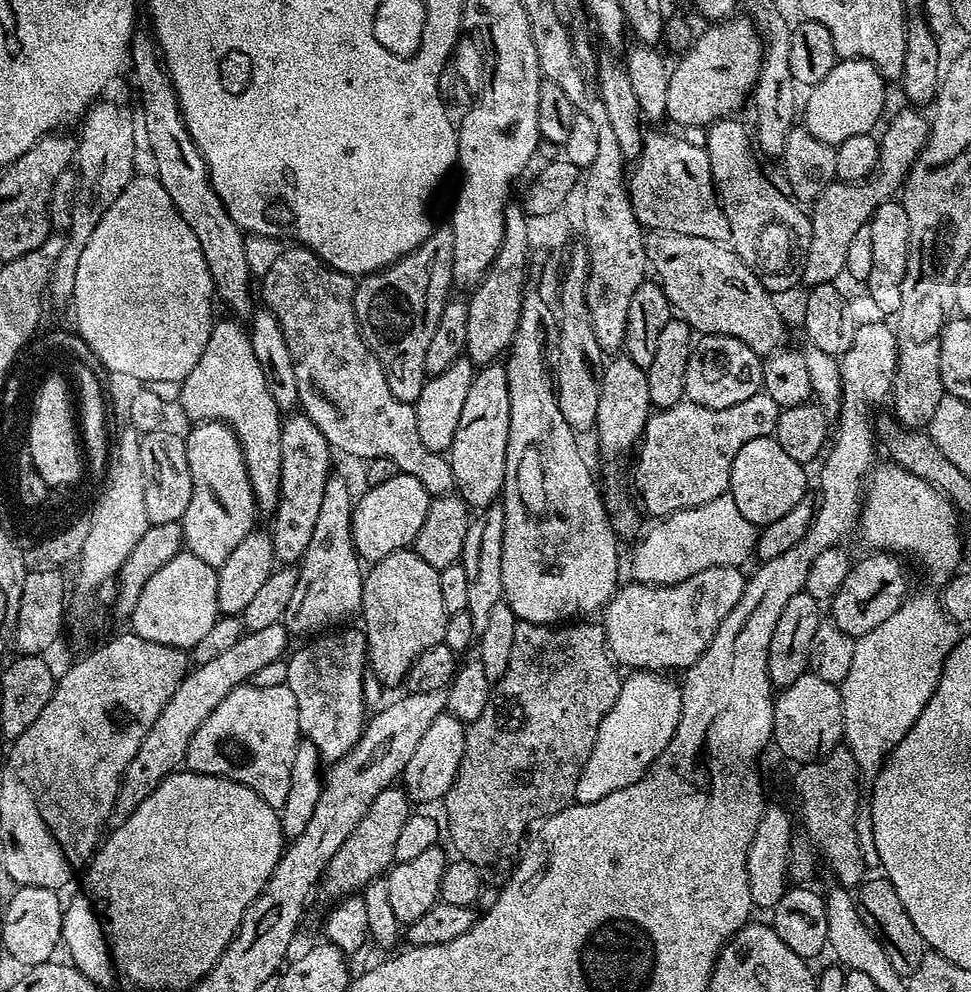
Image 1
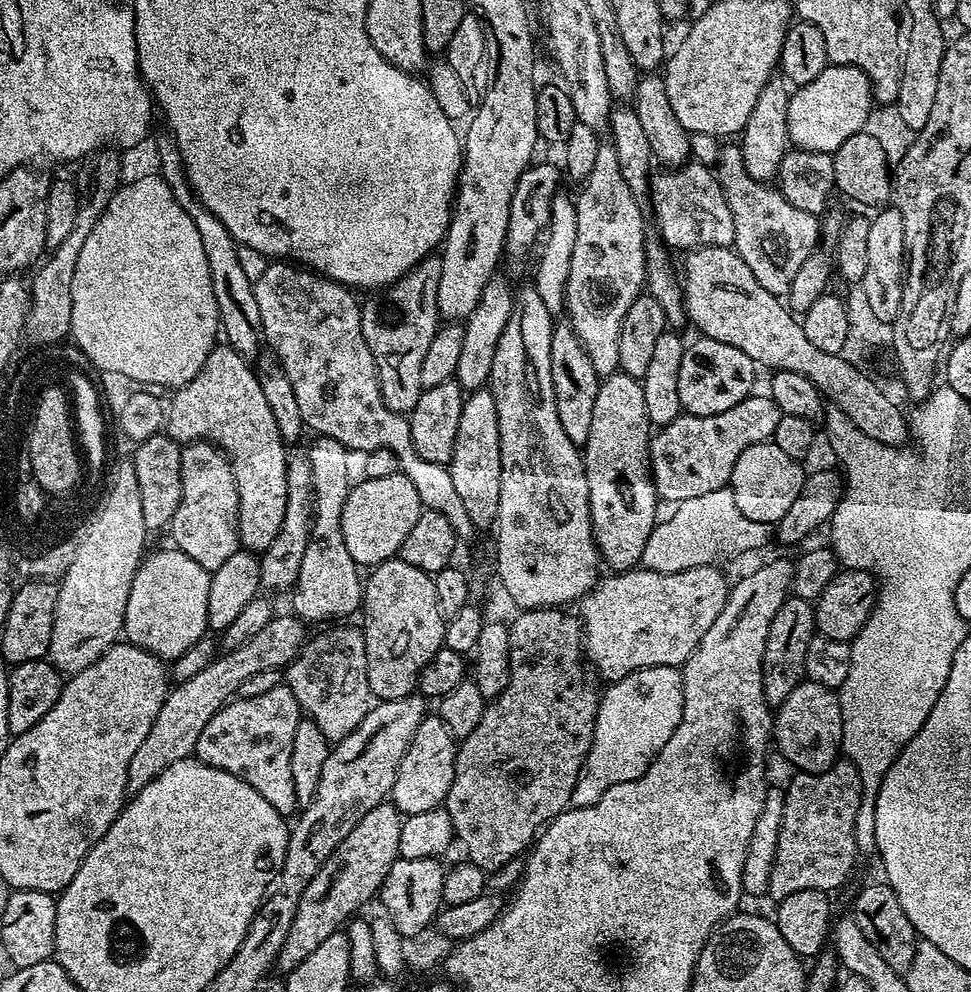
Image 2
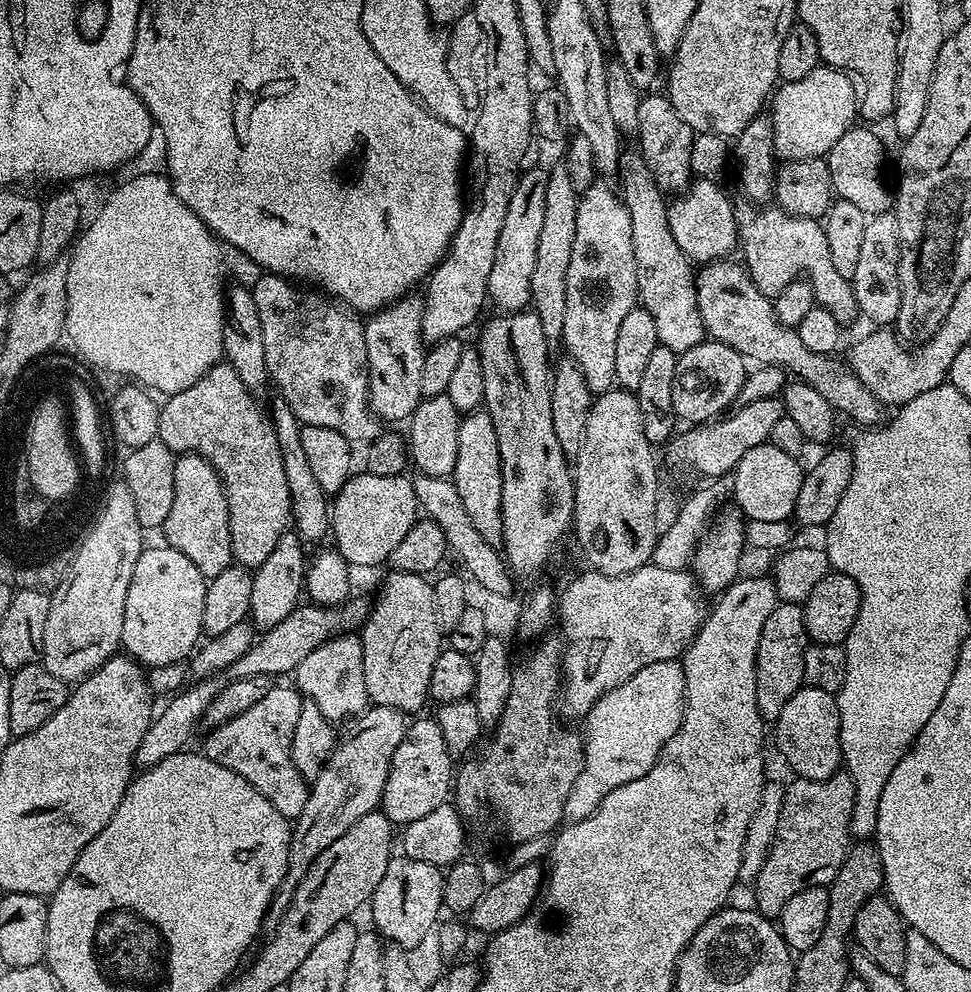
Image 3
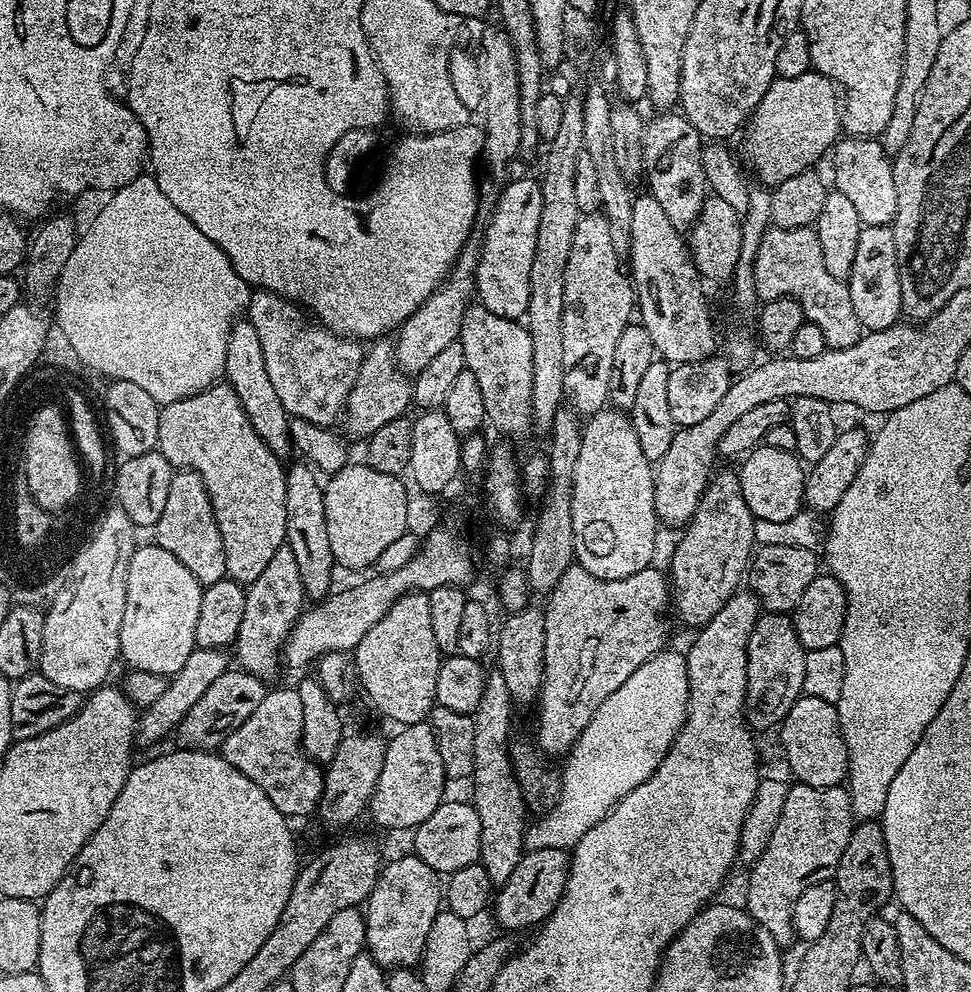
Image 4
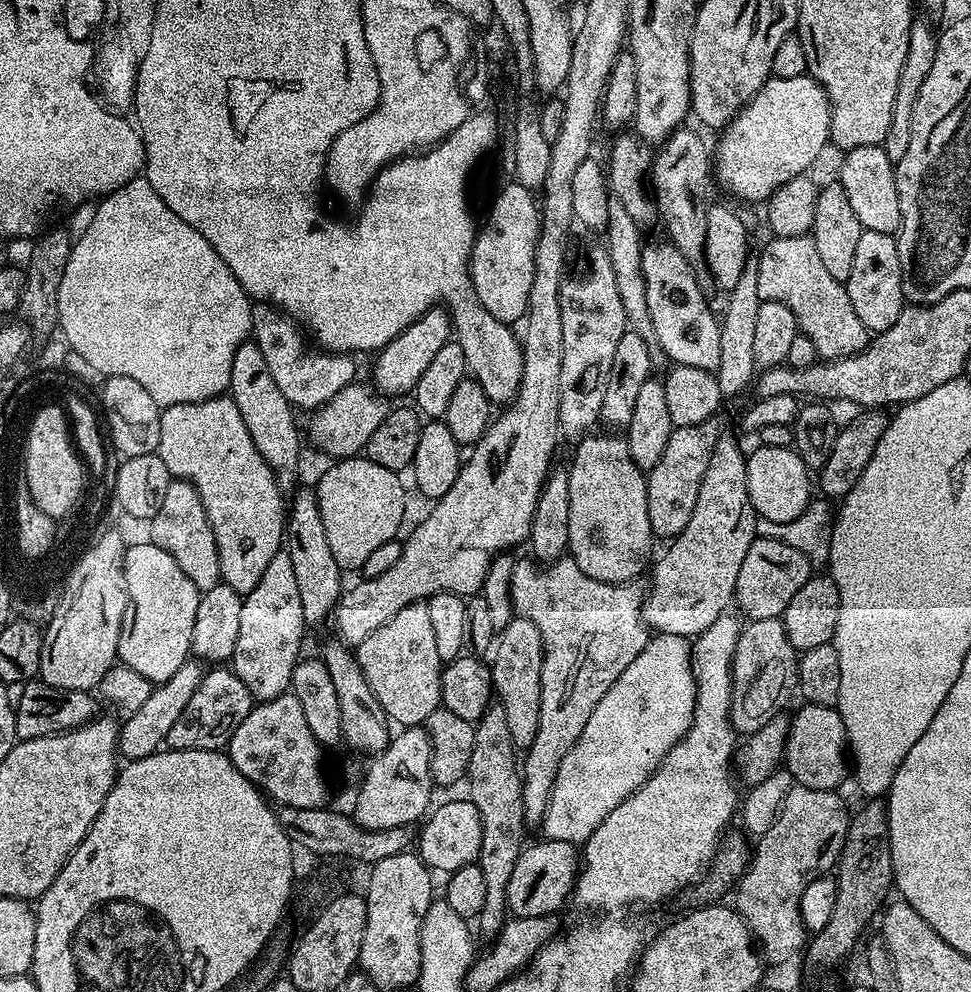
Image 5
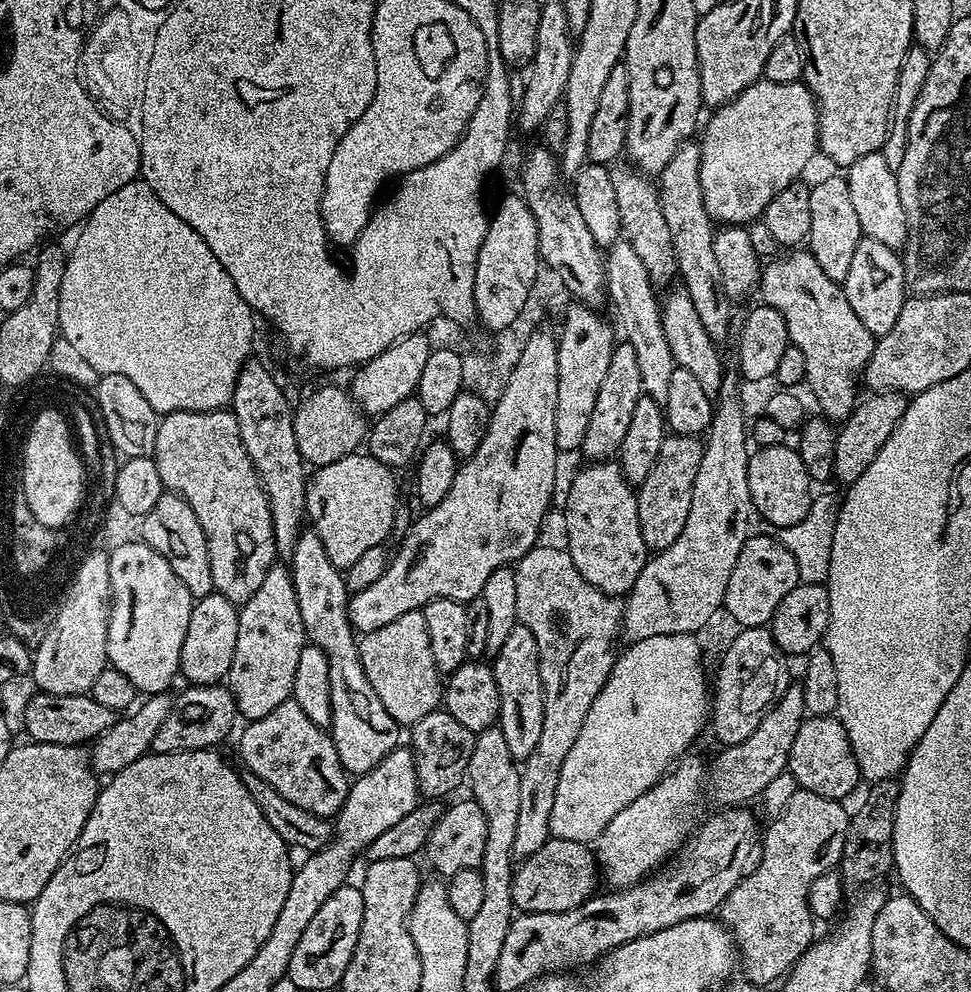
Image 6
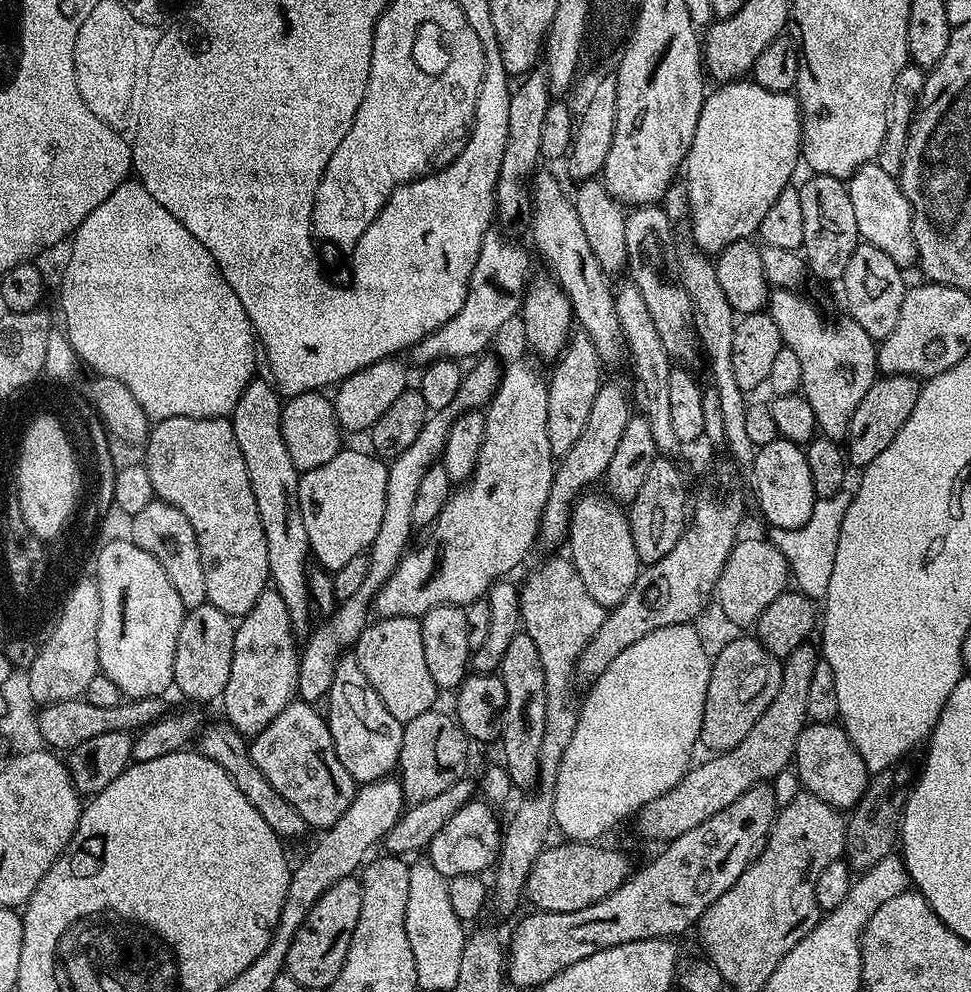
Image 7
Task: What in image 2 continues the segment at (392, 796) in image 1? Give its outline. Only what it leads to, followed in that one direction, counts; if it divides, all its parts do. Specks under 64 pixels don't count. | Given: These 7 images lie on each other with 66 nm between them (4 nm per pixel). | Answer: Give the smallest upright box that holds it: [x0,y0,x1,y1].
[278,802,402,974]

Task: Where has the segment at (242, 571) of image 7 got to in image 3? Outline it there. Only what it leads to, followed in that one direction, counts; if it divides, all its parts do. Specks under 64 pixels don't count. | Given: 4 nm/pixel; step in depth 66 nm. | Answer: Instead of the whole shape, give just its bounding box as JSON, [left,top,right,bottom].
[158,362,292,570]

